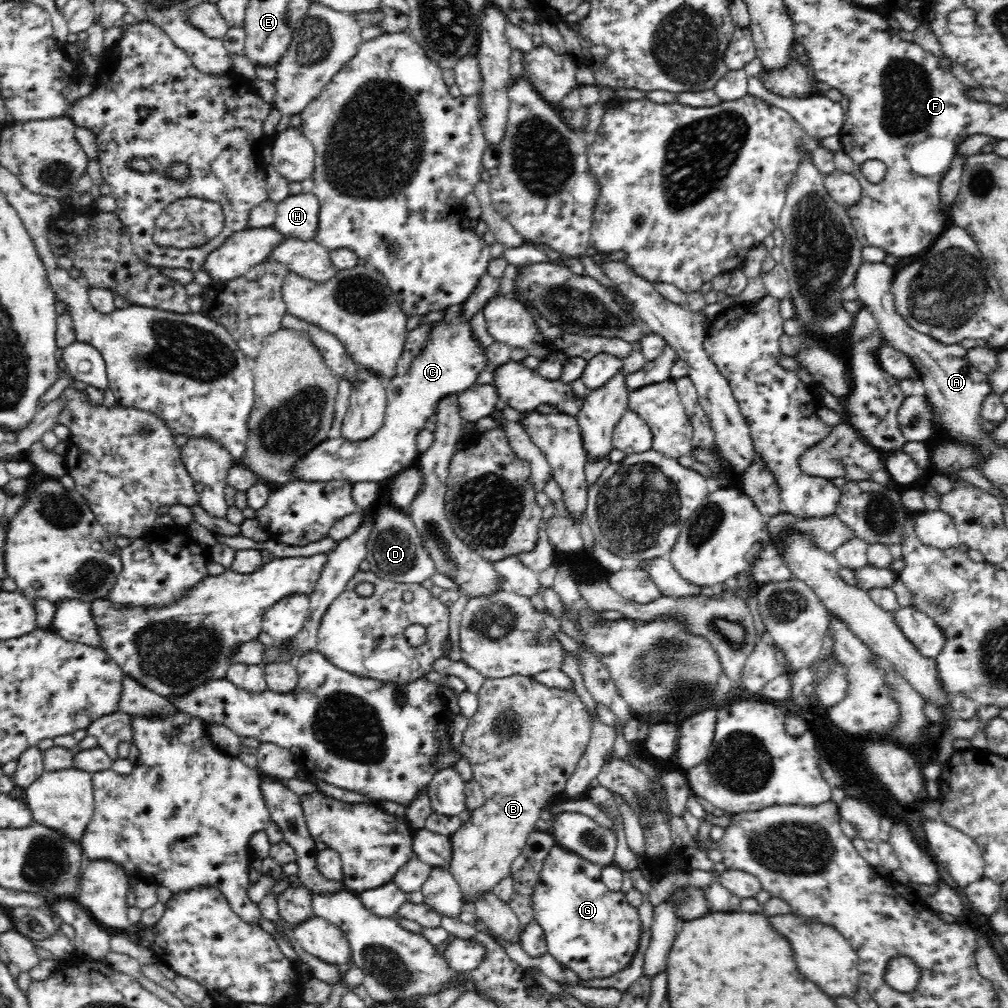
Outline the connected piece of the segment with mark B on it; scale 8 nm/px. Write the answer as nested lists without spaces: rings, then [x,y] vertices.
[[[507,676],[501,679],[485,679],[482,688],[480,688],[475,695],[478,700],[478,707],[473,716],[469,718],[467,729],[463,733],[463,739],[459,746],[459,751],[469,762],[473,772],[473,779],[482,787],[485,801],[483,805],[480,805],[472,811],[470,820],[464,822],[462,827],[454,835],[451,835],[452,864],[450,864],[449,867],[453,878],[456,880],[456,883],[460,885],[460,889],[462,889],[462,895],[464,895],[465,903],[469,908],[471,908],[472,901],[479,895],[492,892],[504,878],[511,877],[511,868],[514,860],[522,854],[522,850],[526,847],[529,836],[535,831],[536,823],[547,816],[547,808],[552,804],[554,796],[565,792],[566,781],[572,776],[590,742],[593,725],[593,720],[591,719],[592,713],[574,691],[550,688],[532,677]]]

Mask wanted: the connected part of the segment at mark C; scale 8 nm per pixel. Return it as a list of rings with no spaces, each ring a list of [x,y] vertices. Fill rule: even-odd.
[[[463,304],[442,308],[443,317],[428,325],[429,334],[421,354],[413,359],[408,373],[397,374],[388,379],[385,386],[387,392],[387,406],[384,424],[375,432],[374,436],[365,441],[346,440],[344,437],[327,438],[317,444],[308,454],[296,463],[296,477],[298,481],[310,483],[327,482],[330,480],[344,480],[350,484],[356,482],[381,482],[389,481],[394,476],[415,464],[422,453],[417,447],[417,436],[420,431],[426,430],[424,425],[436,416],[440,400],[448,396],[460,396],[467,388],[477,384],[479,375],[489,368],[487,356],[488,348],[484,347],[472,328],[470,318],[463,315]]]

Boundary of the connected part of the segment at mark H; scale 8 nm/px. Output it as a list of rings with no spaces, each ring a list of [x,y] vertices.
[[[314,193],[290,194],[277,203],[275,226],[286,237],[312,240],[318,228],[320,201]]]

